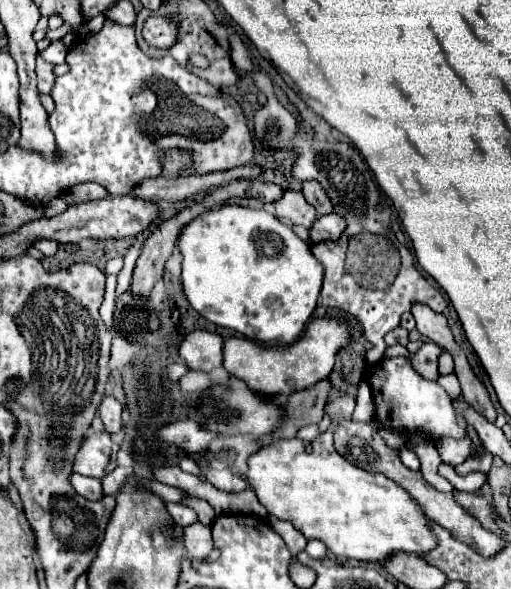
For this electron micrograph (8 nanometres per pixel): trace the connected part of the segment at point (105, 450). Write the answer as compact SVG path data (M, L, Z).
M88 431L80 455L76 455L76 463L72 463L72 471L86 475L86 477L98 477L102 479L116 467L116 453L118 443L112 441L110 433L96 433Z

